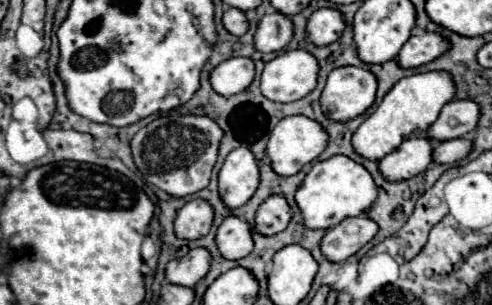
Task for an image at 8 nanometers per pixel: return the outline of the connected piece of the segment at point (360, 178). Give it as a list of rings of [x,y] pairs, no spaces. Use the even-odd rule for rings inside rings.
[[[334,155],[312,165],[312,169],[296,189],[294,199],[308,229],[332,229],[348,217],[362,215],[376,201],[376,185],[370,173],[360,163],[354,163],[344,155]]]

